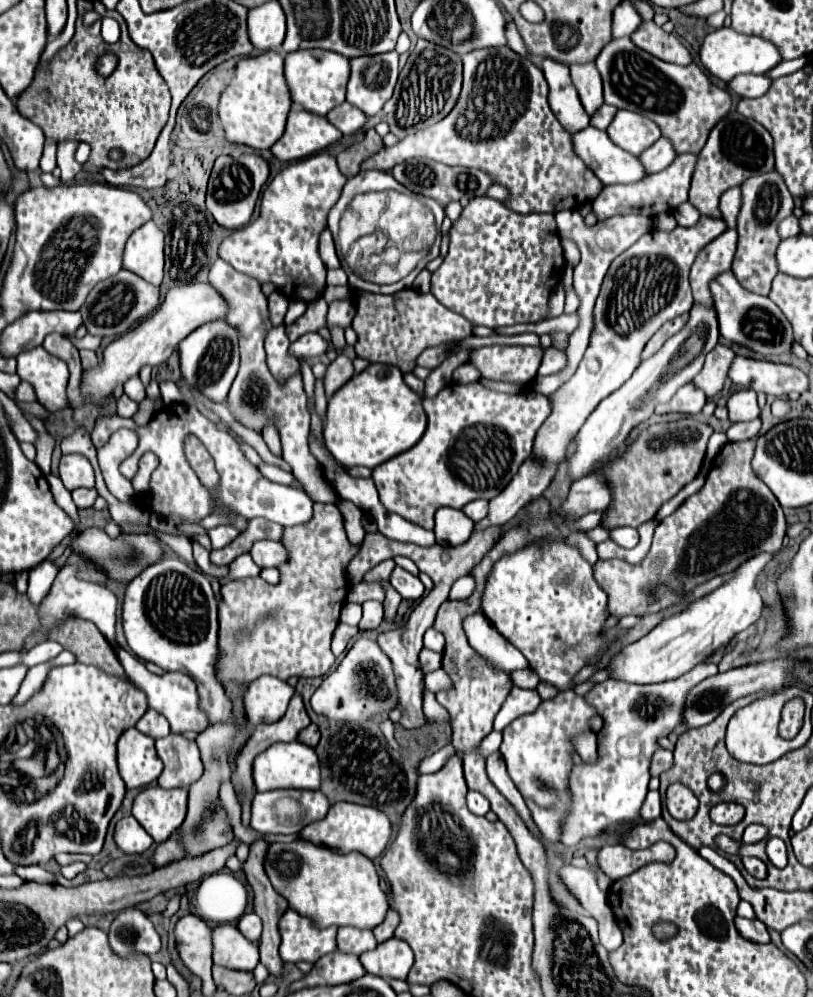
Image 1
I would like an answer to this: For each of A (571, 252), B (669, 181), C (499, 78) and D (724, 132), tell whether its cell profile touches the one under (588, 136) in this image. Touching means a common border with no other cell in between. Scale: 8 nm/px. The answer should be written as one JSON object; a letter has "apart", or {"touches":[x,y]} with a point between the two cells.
{"A":"apart","B":{"touches":[626,183]},"C":{"touches":[584,162]},"D":"apart"}

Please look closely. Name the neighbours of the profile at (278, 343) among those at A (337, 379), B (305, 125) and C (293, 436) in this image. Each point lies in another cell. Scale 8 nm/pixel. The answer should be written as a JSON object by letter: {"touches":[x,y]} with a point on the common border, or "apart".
{"A":"apart","B":"apart","C":{"touches":[267,364]}}

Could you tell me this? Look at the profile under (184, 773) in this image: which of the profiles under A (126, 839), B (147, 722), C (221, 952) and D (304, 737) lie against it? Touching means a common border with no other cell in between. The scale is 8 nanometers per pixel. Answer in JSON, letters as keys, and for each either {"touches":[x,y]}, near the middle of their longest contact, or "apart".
{"A":"apart","B":{"touches":[162,736]},"C":"apart","D":"apart"}

